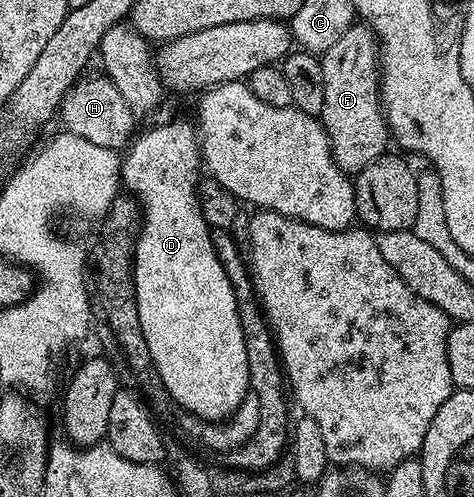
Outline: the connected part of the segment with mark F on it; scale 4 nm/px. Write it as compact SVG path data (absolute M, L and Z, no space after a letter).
M355 23L320 58L324 98L319 120L329 137L337 166L345 173L356 175L367 163L386 156L385 148L391 145L389 124L381 107L380 46L368 25Z

